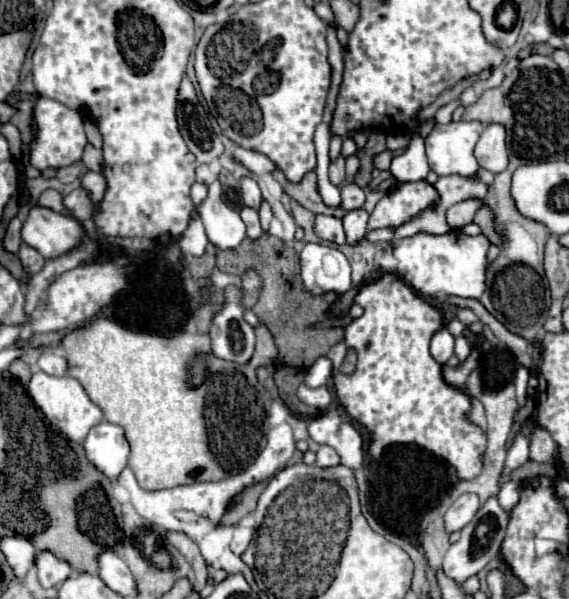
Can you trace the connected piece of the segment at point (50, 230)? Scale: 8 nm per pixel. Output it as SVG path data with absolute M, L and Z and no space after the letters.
M34 205L22 225L22 241L32 245L44 259L68 253L72 245L80 243L80 237L80 221L42 205Z

